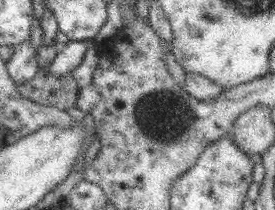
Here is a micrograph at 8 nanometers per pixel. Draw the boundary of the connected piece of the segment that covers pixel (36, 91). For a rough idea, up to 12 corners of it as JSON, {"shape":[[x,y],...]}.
{"shape":[[38,68],[19,94],[36,105],[75,107],[78,87],[70,71]]}

